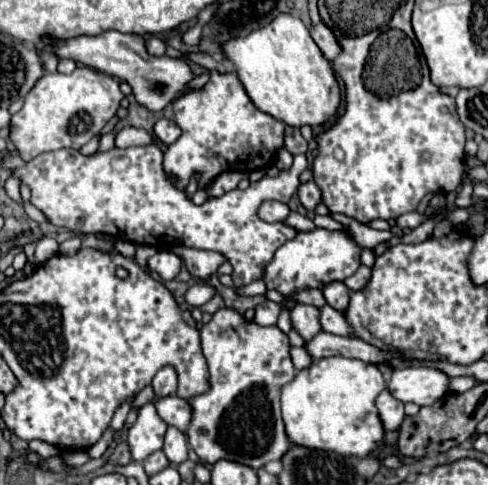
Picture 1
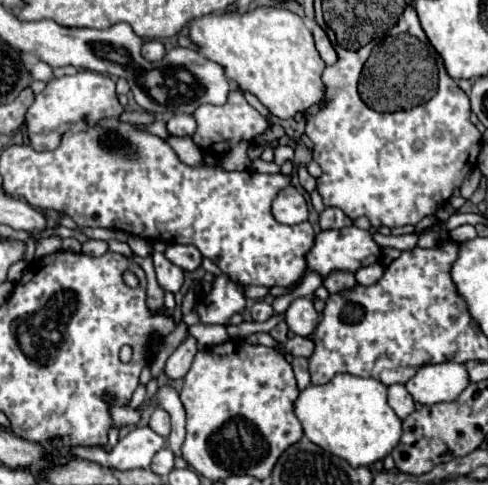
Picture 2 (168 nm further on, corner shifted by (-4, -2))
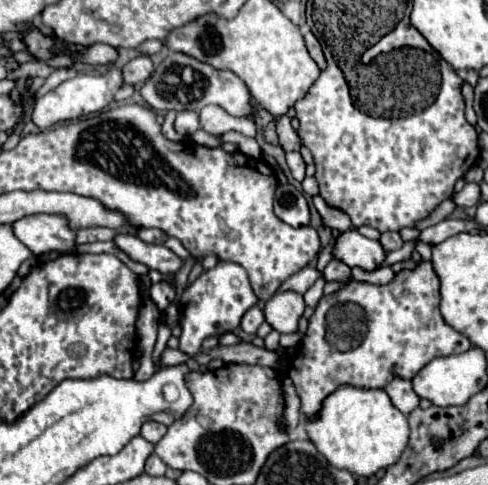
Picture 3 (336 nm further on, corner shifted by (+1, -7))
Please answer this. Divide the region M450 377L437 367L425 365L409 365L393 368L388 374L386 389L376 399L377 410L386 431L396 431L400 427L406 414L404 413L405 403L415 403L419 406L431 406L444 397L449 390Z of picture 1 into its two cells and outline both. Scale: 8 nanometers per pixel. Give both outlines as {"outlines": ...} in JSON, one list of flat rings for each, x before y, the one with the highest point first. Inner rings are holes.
{"outlines":[[[409,365,393,368,386,388,404,404,431,406,448,393,449,383,450,377,437,367]],[[387,388,379,394,376,399,377,410,386,431,396,431,400,427,406,414,404,413,404,403,395,399]]]}

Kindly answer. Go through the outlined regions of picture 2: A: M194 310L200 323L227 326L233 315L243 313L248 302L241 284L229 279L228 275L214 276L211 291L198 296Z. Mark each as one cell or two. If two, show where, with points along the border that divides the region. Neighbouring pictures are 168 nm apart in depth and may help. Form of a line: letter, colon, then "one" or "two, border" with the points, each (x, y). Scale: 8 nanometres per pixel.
A: one

